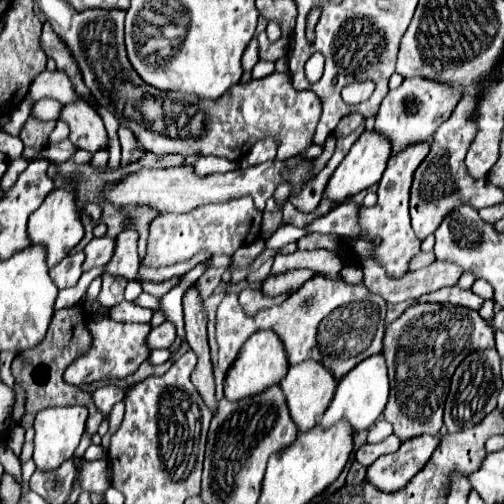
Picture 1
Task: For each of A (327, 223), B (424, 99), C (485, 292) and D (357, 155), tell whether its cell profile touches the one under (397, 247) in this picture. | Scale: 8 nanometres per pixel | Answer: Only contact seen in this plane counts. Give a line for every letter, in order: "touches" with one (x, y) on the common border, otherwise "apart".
A: touches (357, 217)
B: touches (408, 145)
C: apart
D: touches (384, 170)

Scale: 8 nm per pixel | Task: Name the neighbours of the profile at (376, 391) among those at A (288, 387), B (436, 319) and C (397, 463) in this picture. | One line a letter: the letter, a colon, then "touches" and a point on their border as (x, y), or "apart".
A: touches (329, 403)
B: touches (388, 381)
C: apart

